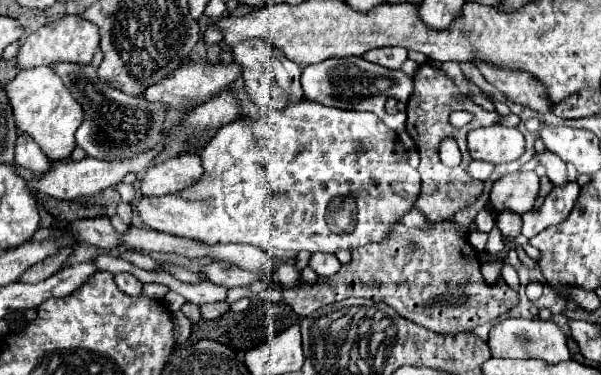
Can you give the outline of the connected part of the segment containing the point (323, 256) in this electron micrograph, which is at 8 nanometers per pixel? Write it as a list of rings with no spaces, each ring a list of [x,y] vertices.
[[[314,253],[311,255],[309,265],[320,277],[328,277],[334,275],[336,271],[340,271],[340,261],[336,259],[336,255],[330,253]]]

